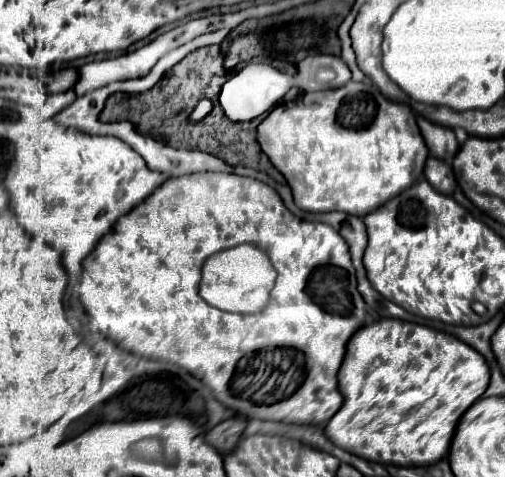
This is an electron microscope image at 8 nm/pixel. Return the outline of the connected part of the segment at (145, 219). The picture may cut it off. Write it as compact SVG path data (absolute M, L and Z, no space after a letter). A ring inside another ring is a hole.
M199 172L199 174L169 178L165 184L161 184L157 188L157 192L153 192L147 200L143 200L127 216L123 216L113 226L113 230L95 246L95 250L85 258L83 276L81 276L81 284L79 284L79 300L85 306L85 312L89 314L89 318L99 328L99 332L105 334L107 338L115 340L115 344L119 348L129 350L133 354L141 354L145 358L171 362L171 364L177 364L177 366L189 370L195 378L199 378L203 384L207 384L213 390L213 396L221 404L225 404L227 408L233 408L237 414L241 414L245 418L273 420L273 422L285 422L285 424L325 424L341 408L343 396L337 390L337 372L339 372L339 366L343 362L345 346L347 346L349 338L355 334L355 330L365 326L365 316L367 316L367 304L357 290L357 274L355 274L355 268L351 264L347 242L339 234L335 234L335 230L329 224L310 222L293 216L285 208L279 194L273 188L269 188L267 184L263 184L255 178L225 174L225 172ZM245 242L255 244L267 253L271 264L278 273L277 281L275 288L271 290L271 300L269 300L269 304L263 312L257 312L257 314L227 314L223 310L209 306L199 296L199 282L197 280L201 280L201 266L211 254L215 254L219 250L227 250L227 248L237 246L237 244L245 244Z

